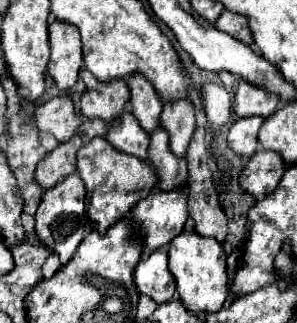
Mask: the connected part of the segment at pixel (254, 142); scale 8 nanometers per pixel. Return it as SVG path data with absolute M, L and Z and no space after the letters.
M260 116L236 120L228 132L228 146L242 158L250 158L258 150L258 130L262 122L264 118Z

